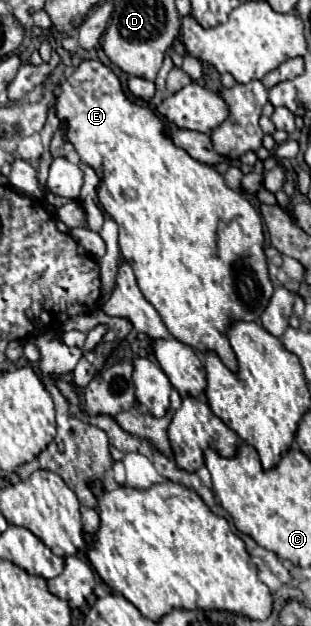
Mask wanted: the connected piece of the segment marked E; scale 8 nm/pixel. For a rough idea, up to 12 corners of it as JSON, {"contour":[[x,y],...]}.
{"contour":[[100,61],[56,97],[120,251],[174,339],[274,285],[260,213]]}

